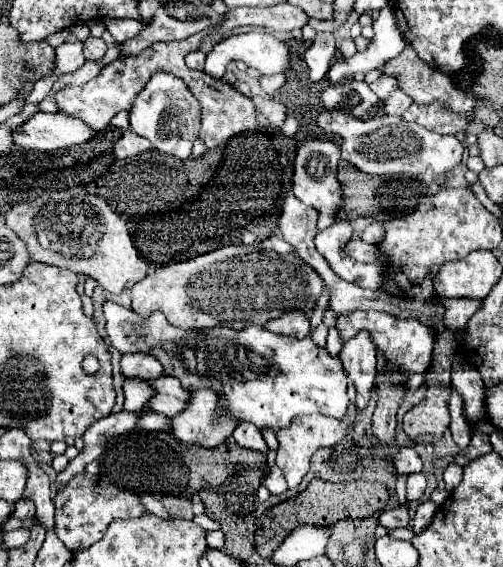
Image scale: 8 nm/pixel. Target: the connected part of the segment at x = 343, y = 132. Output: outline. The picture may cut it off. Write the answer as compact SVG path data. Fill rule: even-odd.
M353 93L346 99L343 107L321 113L317 119L318 127L325 133L333 133L341 139L341 159L353 163L359 171L369 175L447 175L463 159L463 143L455 135L437 135L413 123L405 123L403 117L373 117L357 119L350 109L360 102Z

